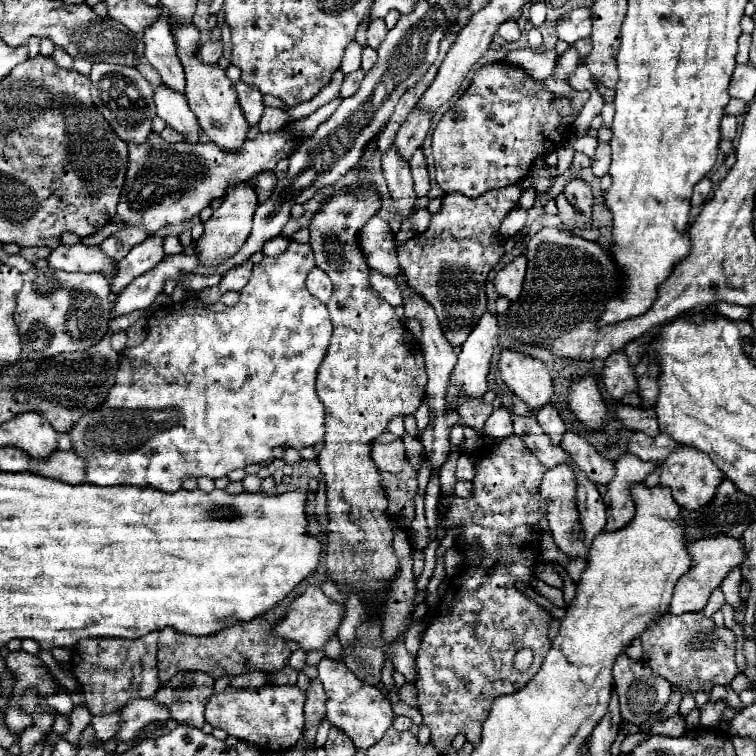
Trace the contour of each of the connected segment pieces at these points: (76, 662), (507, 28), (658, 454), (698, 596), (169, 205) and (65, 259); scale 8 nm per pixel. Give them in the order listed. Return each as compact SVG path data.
M150 632L138 640L84 638L72 648L72 674L80 682L92 714L112 714L120 704L126 704L132 698L154 696L156 688L160 688L156 644L158 632Z
M508 20L508 22L504 22L504 24L500 24L500 30L498 30L498 34L506 40L506 42L514 42L514 40L518 40L520 38L520 28L518 28L518 22L516 20Z
M632 432L632 438L628 442L628 450L638 456L640 460L652 460L656 464L662 464L666 456L678 446L668 434L658 434L656 438L650 438L642 432Z
M704 538L704 540L698 540L698 542L692 542L688 546L688 554L690 554L690 560L692 560L692 566L690 570L676 582L676 588L674 588L674 596L672 596L672 602L666 610L666 614L684 614L684 612L700 612L708 598L710 598L710 592L714 588L720 586L720 580L734 568L734 566L740 566L742 560L744 560L744 548L742 548L742 542L740 540L728 540L728 538Z
M282 130L280 132L268 132L268 134L260 132L254 140L244 142L244 148L242 148L240 154L224 152L224 150L216 148L216 144L212 144L212 142L206 142L206 144L204 142L170 144L170 142L162 140L162 136L158 132L150 132L148 140L142 142L142 144L128 142L128 170L126 170L126 180L124 180L122 194L120 194L120 198L126 198L126 200L118 202L118 208L122 208L122 224L126 228L130 228L130 226L144 228L150 234L154 234L156 230L160 230L164 226L184 224L184 222L192 220L194 216L198 216L206 206L210 206L212 200L224 198L230 184L254 180L260 172L272 170L278 160L288 158L292 152L294 152L294 142Z
M60 244L52 254L48 256L48 264L52 268L64 270L64 272L104 272L106 276L112 276L112 260L102 254L98 246L64 246Z

